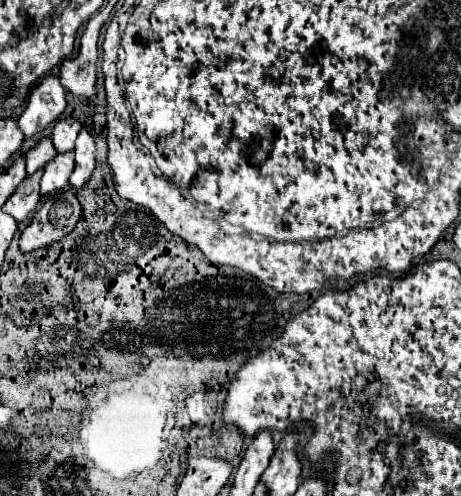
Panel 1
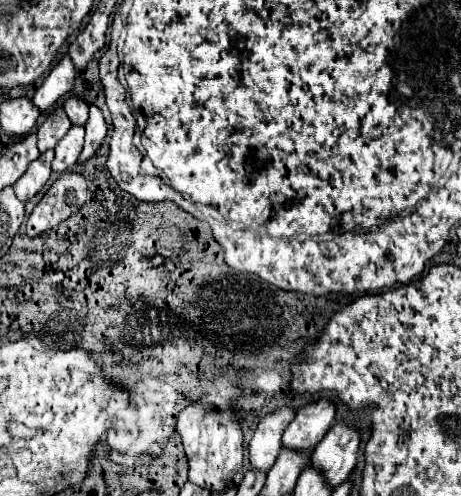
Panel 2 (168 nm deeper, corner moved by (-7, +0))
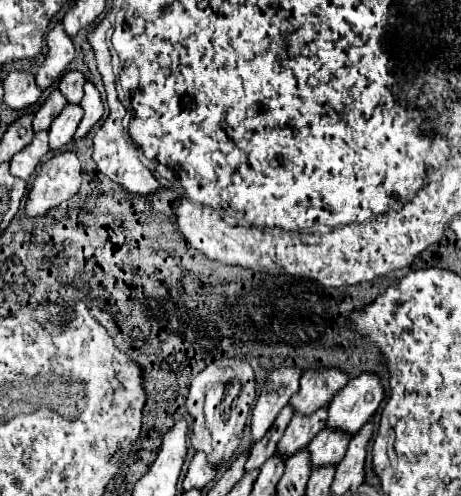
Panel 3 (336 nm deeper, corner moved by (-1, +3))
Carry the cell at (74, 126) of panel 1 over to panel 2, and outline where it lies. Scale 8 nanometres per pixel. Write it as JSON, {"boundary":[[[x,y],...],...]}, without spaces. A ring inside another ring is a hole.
{"boundary":[[[72,97],[72,99],[68,99],[68,101],[64,103],[64,111],[66,111],[66,115],[68,115],[68,119],[70,119],[72,125],[84,127],[84,123],[86,123],[86,119],[88,119],[88,105],[86,105],[84,101]]]}

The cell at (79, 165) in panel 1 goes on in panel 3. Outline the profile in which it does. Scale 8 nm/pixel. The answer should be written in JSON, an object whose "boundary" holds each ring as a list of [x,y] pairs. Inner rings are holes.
{"boundary":[[[88,80],[88,82],[84,84],[84,98],[82,98],[80,106],[84,108],[84,118],[80,120],[78,130],[76,130],[76,134],[74,134],[76,140],[84,138],[84,136],[90,132],[90,128],[92,128],[92,126],[102,118],[102,114],[104,114],[104,106],[102,106],[102,100],[100,100],[100,92],[98,92],[96,86],[92,84],[92,80]]]}

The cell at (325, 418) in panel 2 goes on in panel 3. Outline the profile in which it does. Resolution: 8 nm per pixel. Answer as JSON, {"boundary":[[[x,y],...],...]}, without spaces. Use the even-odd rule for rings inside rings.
{"boundary":[[[318,368],[318,372],[306,370],[306,372],[302,374],[302,378],[300,378],[300,390],[292,396],[290,404],[294,406],[294,410],[296,410],[298,414],[312,414],[312,412],[316,412],[318,408],[330,404],[332,398],[334,398],[334,394],[336,394],[346,382],[348,382],[348,374],[342,372],[342,370],[338,370],[338,368]]]}

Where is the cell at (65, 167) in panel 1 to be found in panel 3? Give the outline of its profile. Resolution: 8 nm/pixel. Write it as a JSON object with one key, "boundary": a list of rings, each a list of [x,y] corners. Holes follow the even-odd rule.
{"boundary":[[[66,104],[64,110],[54,118],[50,124],[50,148],[60,150],[64,144],[68,144],[74,138],[74,132],[78,128],[78,122],[82,120],[82,106],[80,104]]]}

